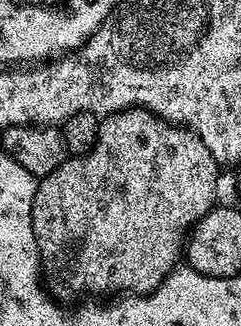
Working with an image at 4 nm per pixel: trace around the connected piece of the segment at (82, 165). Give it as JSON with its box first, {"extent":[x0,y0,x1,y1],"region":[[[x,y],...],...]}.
{"extent":[33,107,219,297],"region":[[[132,107],[126,111],[116,111],[113,115],[104,116],[101,119],[97,144],[93,146],[93,150],[88,151],[86,155],[73,155],[66,158],[65,162],[59,164],[49,175],[40,176],[35,189],[33,228],[37,238],[37,251],[41,254],[41,270],[44,278],[69,295],[85,295],[81,297],[121,297],[126,293],[147,295],[150,291],[154,291],[182,262],[187,236],[194,225],[208,211],[213,210],[218,202],[217,171],[219,171],[219,165],[215,157],[211,157],[211,149],[203,145],[203,141],[194,131],[168,123],[166,119],[144,111],[141,107]]]}

